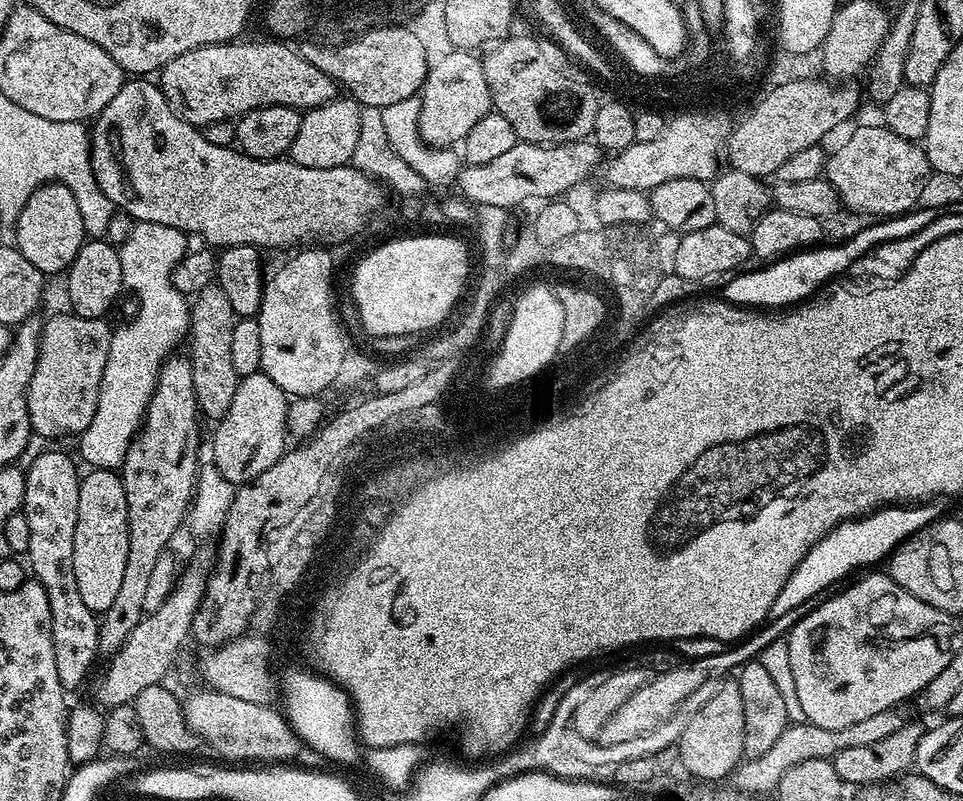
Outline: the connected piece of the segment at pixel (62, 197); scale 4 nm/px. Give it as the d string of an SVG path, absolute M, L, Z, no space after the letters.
M45 182L35 188L22 206L22 214L18 214L14 225L16 240L14 246L33 266L52 278L67 273L68 267L74 262L78 250L85 242L86 233L82 222L82 210L78 210L78 198L64 184Z

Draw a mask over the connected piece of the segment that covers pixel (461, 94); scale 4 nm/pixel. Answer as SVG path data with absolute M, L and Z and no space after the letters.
M453 50L445 60L429 68L418 97L421 102L417 126L420 139L435 148L459 145L466 134L470 134L478 118L486 118L486 114L493 111L492 95L490 86L486 86L481 57L468 50Z

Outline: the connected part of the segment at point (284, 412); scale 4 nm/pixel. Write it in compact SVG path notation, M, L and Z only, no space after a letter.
M258 371L249 376L240 377L238 390L234 390L234 402L230 402L230 410L215 425L216 433L212 436L211 463L216 465L223 478L229 480L235 486L250 484L258 474L270 470L274 462L284 457L286 449L290 444L288 430L288 407L290 398L273 382L265 372Z

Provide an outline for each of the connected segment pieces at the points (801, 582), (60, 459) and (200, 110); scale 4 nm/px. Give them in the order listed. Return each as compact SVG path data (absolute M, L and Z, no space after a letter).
M935 497L933 502L915 506L885 506L855 520L841 521L828 535L824 535L818 543L807 552L805 558L795 567L793 574L787 579L781 594L774 600L768 611L768 620L778 620L789 610L800 606L801 602L825 593L827 587L860 566L868 566L880 558L887 557L893 549L943 515L946 508L945 497Z
M45 449L26 468L24 517L29 523L30 546L26 553L31 575L46 590L50 602L50 626L54 638L54 663L58 678L66 690L80 688L88 676L88 667L98 660L100 621L97 613L82 602L74 578L74 529L78 518L78 490L81 475L73 460L60 450Z
M265 39L207 44L201 48L186 50L186 54L178 54L178 58L170 58L170 62L166 62L166 66L158 73L158 83L166 102L187 124L203 126L219 120L235 121L247 112L266 106L307 110L337 99L338 85L330 78L330 74L322 74L322 70L318 70L314 62L306 59L295 47L291 48L291 43L283 39Z

